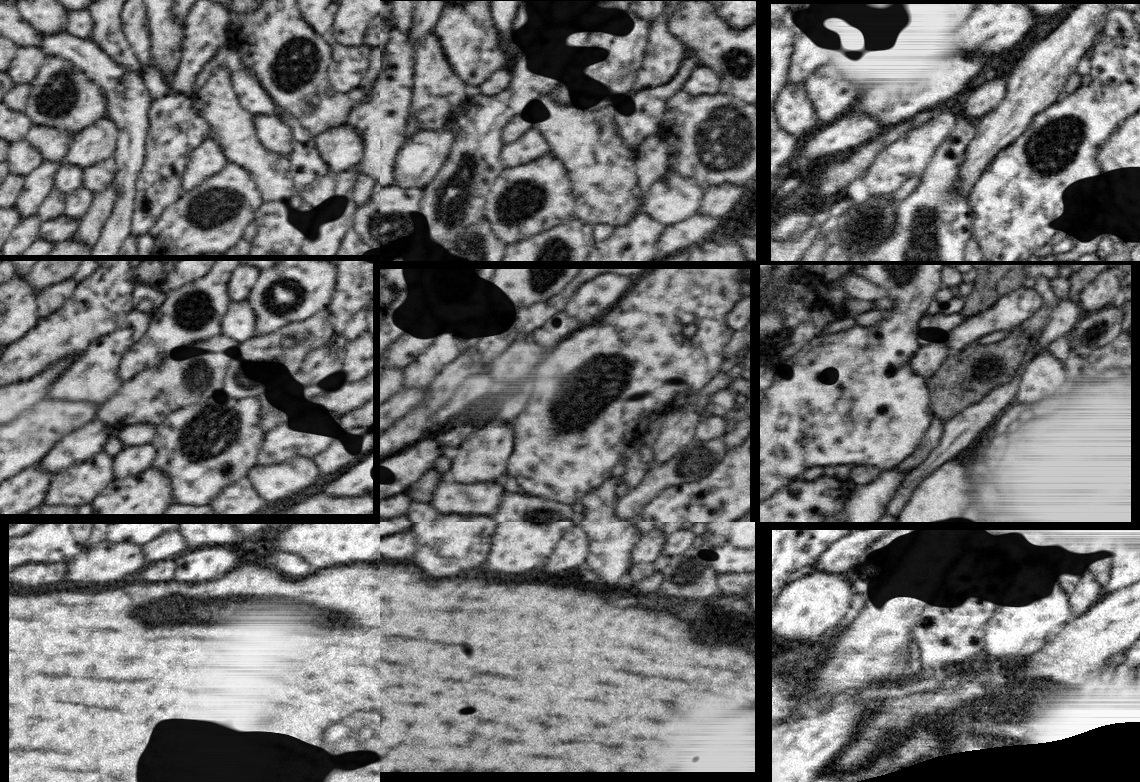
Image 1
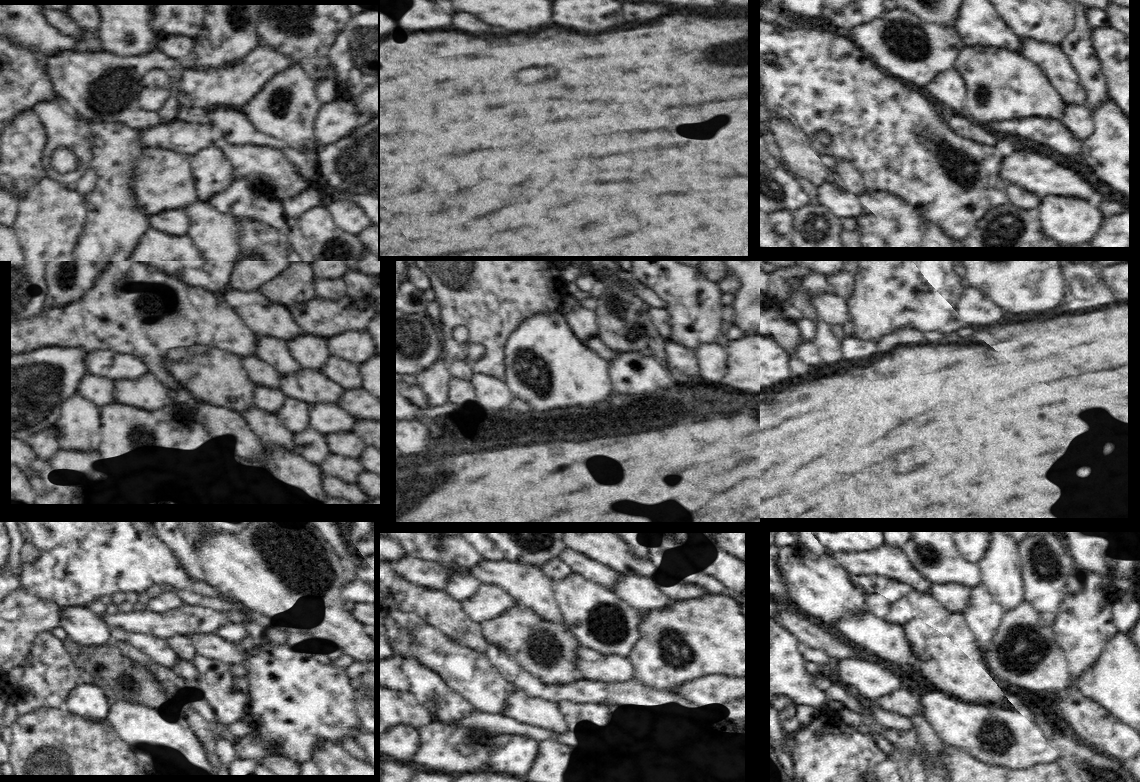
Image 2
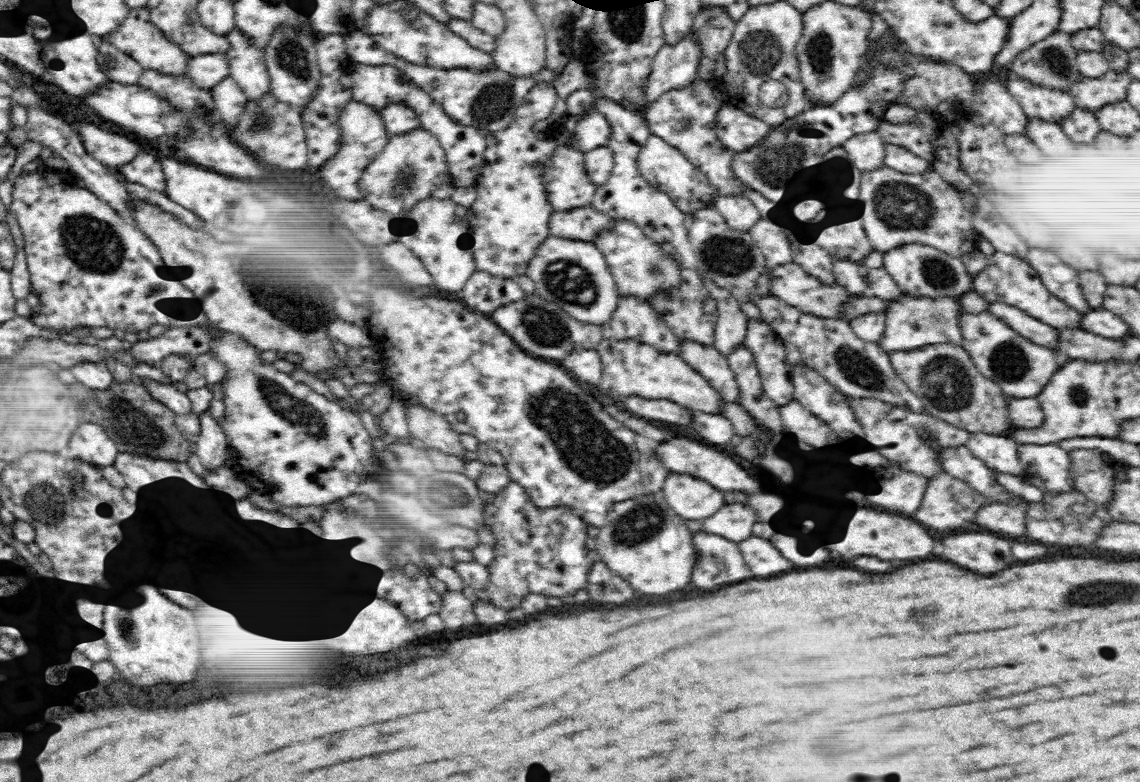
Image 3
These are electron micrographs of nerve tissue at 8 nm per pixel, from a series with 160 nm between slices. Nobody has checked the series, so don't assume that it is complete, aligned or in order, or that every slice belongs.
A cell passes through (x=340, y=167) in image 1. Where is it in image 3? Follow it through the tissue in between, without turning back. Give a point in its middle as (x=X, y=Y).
(x=737, y=130)

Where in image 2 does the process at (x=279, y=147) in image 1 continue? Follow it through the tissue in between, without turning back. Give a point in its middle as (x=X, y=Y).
(x=78, y=426)

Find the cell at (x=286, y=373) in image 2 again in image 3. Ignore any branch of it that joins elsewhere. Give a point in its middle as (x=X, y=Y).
(x=1051, y=140)

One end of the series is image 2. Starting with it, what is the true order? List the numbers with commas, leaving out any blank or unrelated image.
2, 3, 1

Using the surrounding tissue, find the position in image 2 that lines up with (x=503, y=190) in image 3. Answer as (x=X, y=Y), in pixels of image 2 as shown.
(x=113, y=185)

